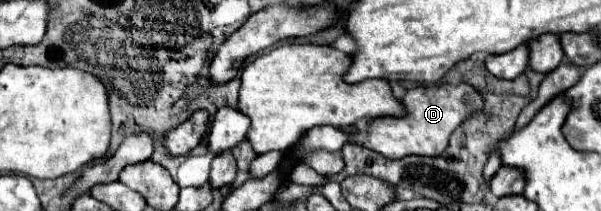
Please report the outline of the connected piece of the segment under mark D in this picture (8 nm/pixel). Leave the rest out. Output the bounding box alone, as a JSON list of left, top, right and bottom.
[303,85,483,159]

